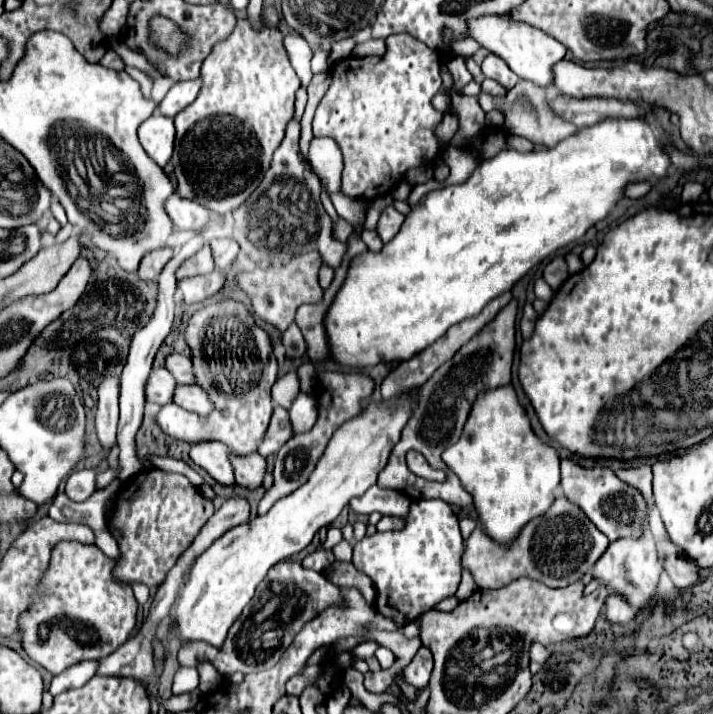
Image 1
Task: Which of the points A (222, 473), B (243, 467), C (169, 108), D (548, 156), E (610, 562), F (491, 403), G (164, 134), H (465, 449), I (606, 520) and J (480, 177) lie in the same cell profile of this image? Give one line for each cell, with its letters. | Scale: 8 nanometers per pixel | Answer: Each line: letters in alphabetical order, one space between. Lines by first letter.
A
B
C
D J
E
F H
G
I

